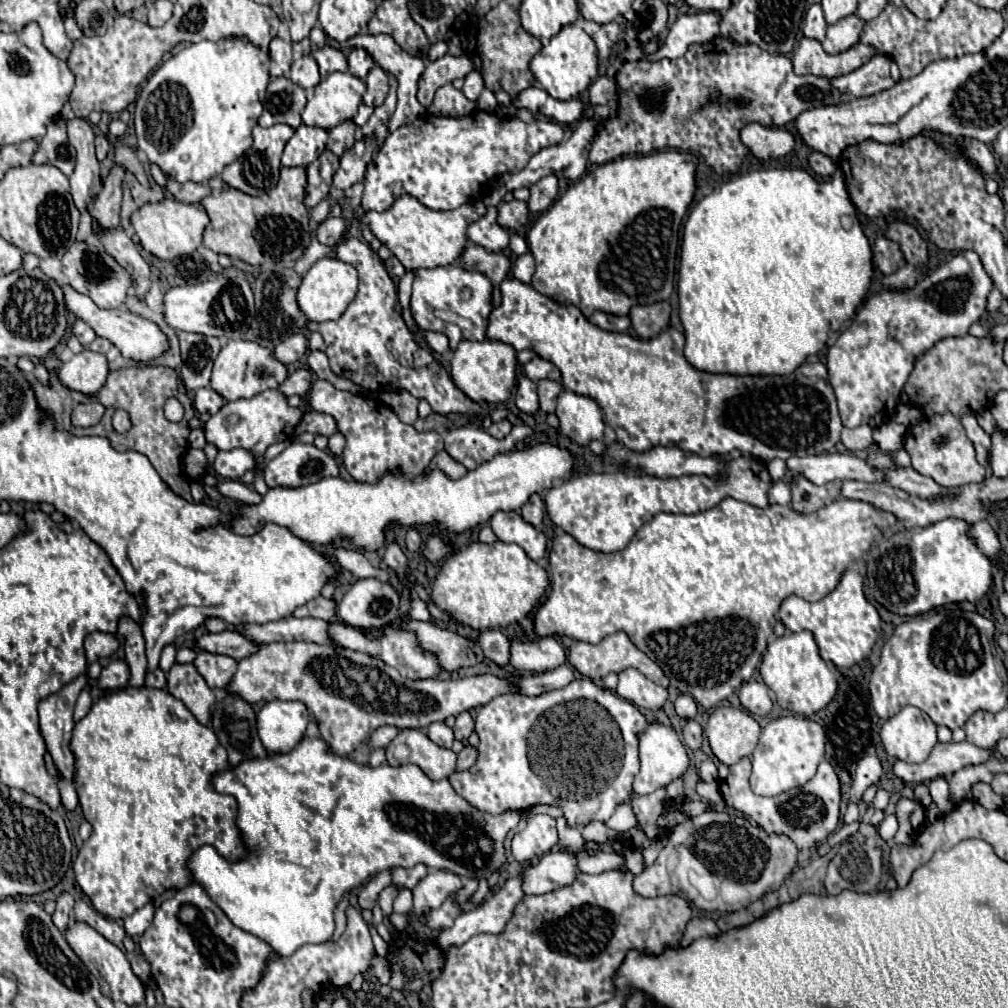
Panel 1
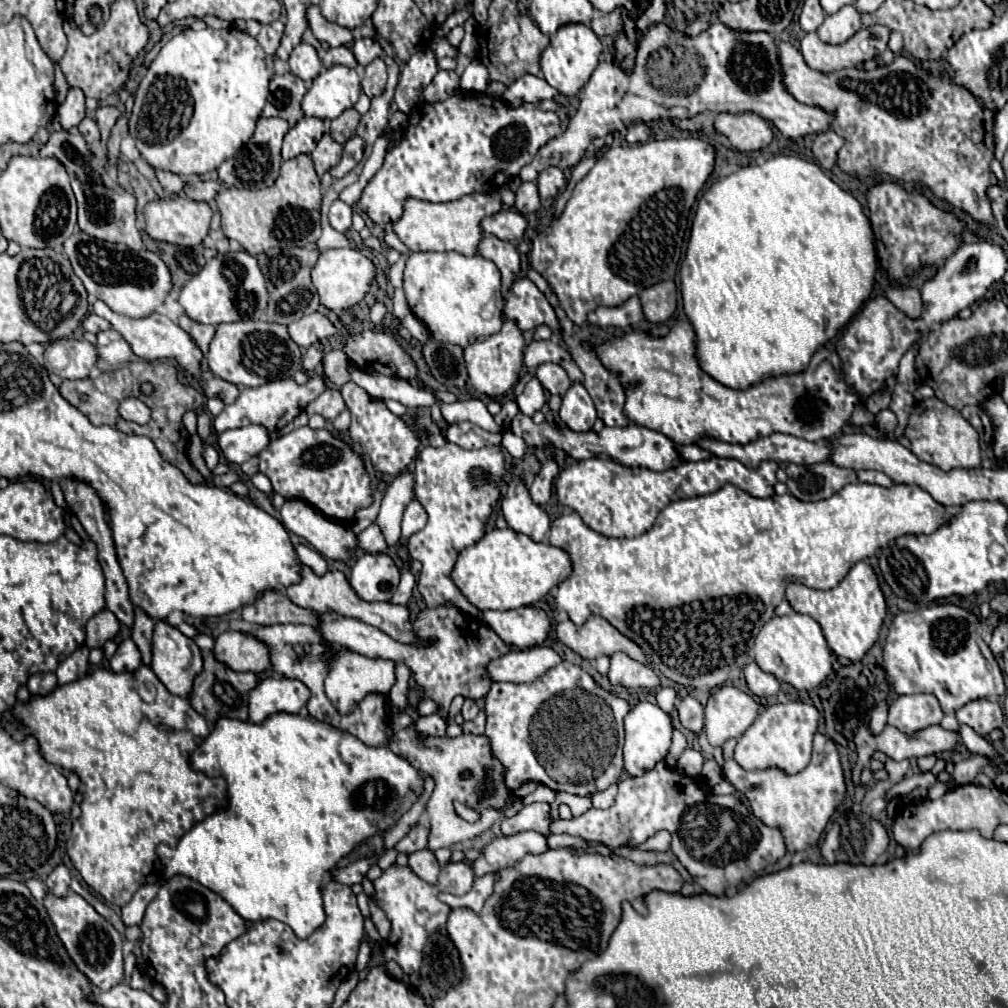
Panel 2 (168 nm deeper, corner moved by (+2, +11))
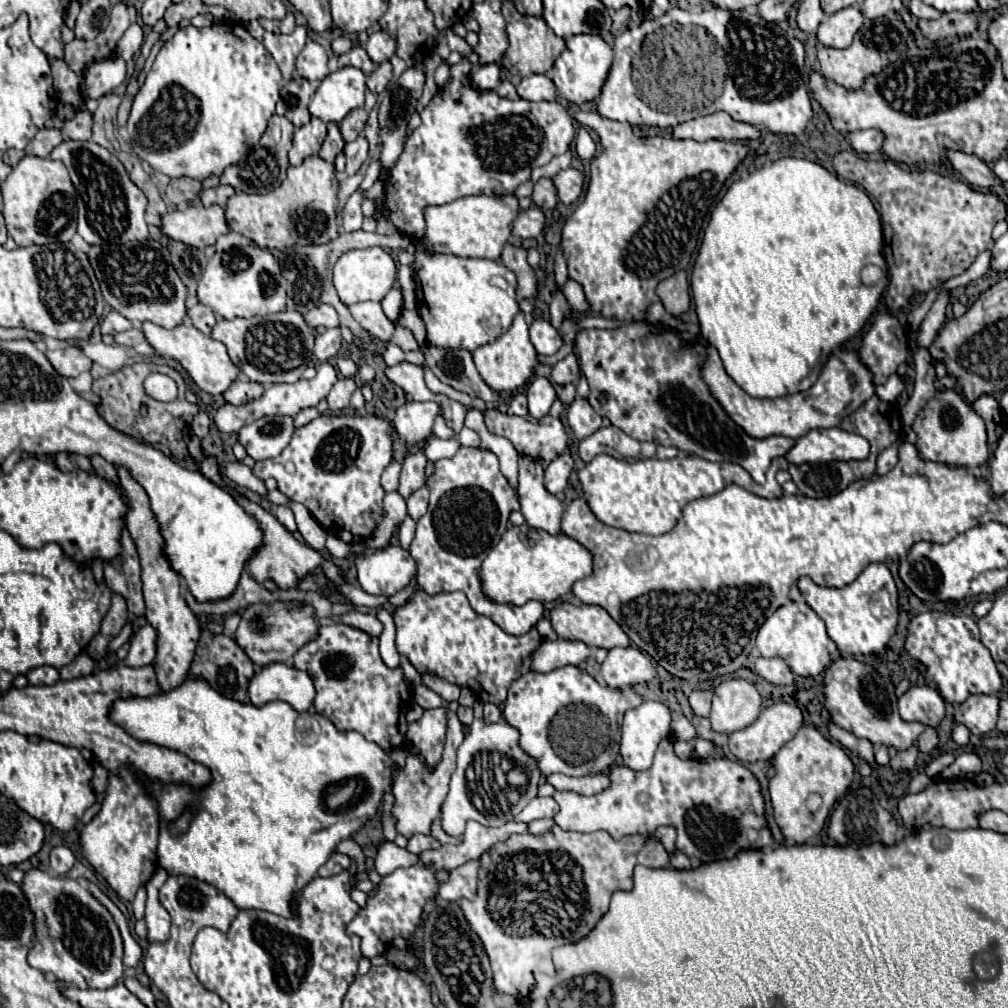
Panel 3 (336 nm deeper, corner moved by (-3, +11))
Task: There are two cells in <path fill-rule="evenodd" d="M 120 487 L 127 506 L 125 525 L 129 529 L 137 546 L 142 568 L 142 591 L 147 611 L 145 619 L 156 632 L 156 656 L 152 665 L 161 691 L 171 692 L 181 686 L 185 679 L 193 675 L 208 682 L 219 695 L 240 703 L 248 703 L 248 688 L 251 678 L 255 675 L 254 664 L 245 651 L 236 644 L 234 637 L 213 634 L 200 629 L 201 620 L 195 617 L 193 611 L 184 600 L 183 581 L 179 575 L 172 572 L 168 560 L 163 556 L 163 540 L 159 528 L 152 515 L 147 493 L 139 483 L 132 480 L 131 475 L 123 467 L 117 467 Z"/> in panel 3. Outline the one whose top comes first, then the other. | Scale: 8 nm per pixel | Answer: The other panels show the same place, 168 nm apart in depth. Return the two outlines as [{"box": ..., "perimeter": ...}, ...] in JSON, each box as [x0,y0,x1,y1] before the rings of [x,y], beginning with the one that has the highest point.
[{"box":[117,467,201,692],"perimeter":[[[117,467],[120,487],[124,494],[127,506],[125,525],[129,529],[133,541],[137,546],[142,568],[142,591],[147,611],[145,619],[156,632],[156,656],[152,665],[161,691],[171,692],[181,686],[190,676],[190,668],[195,659],[195,651],[200,638],[201,620],[195,617],[193,611],[184,600],[184,592],[179,592],[179,586],[183,588],[183,581],[179,575],[172,572],[168,560],[163,556],[163,540],[160,537],[159,528],[152,515],[147,493],[143,491],[139,483],[132,480],[131,475],[123,467]]]},{"box":[190,629,255,703],"perimeter":[[[203,629],[197,643],[195,659],[190,668],[190,675],[208,682],[219,695],[240,703],[248,703],[248,688],[251,678],[255,675],[254,664],[249,660],[245,651],[236,644],[234,637],[213,634]]]}]

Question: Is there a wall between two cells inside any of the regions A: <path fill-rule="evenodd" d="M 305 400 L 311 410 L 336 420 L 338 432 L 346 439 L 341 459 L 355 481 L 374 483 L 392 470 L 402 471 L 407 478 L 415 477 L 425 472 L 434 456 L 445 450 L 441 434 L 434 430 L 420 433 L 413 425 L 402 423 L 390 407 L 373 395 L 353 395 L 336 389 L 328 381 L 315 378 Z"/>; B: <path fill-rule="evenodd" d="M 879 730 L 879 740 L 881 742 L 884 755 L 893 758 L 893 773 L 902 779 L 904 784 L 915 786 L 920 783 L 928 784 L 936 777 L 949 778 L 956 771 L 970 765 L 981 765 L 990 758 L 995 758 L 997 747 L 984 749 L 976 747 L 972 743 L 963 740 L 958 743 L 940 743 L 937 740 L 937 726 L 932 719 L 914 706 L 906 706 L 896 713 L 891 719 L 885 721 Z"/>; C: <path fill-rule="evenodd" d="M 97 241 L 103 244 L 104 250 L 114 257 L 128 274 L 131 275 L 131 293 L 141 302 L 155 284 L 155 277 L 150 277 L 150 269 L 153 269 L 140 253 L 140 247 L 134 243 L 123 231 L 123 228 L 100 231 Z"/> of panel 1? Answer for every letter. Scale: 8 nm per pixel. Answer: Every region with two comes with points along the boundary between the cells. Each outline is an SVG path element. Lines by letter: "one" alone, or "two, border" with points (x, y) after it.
A: one
B: two, border (939, 742), (921, 762), (913, 763), (899, 759), (894, 761)
C: one

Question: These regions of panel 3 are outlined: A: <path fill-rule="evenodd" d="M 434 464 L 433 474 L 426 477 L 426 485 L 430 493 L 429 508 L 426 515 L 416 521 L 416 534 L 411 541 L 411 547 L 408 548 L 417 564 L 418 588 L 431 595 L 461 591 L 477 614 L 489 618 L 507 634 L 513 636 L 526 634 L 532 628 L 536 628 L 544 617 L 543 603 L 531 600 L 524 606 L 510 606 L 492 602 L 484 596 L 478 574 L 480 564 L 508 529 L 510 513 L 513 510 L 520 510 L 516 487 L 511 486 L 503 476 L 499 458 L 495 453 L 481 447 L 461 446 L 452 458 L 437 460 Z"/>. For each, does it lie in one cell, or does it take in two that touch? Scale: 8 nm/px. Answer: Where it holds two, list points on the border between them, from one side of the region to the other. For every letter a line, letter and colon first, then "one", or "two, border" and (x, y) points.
A: one

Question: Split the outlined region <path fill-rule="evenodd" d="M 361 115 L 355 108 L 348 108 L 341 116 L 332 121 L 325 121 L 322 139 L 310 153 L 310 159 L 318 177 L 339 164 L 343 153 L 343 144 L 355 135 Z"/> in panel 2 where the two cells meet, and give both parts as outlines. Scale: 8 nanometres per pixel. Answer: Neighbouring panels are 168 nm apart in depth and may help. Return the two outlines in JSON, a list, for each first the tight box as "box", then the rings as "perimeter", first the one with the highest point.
[{"box":[330,108,361,145],"perimeter":[[[348,108],[341,116],[330,121],[331,135],[338,144],[343,145],[350,137],[355,135],[356,127],[361,120],[361,115],[355,108]]]},{"box":[310,121,343,177],"perimeter":[[[325,121],[325,132],[322,139],[316,145],[313,152],[310,153],[310,159],[318,177],[339,164],[343,153],[343,145],[338,144],[331,135],[330,122]]]}]

